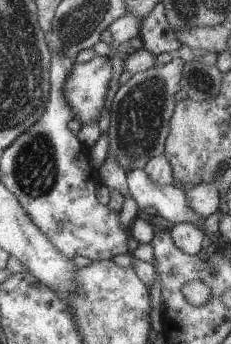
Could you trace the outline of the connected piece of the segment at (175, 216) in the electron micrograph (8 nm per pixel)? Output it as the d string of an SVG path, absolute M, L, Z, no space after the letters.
M136 168L127 173L127 184L132 198L140 208L154 207L158 215L176 225L192 222L204 229L204 218L190 210L186 191L179 184L158 186L150 180L145 168Z

